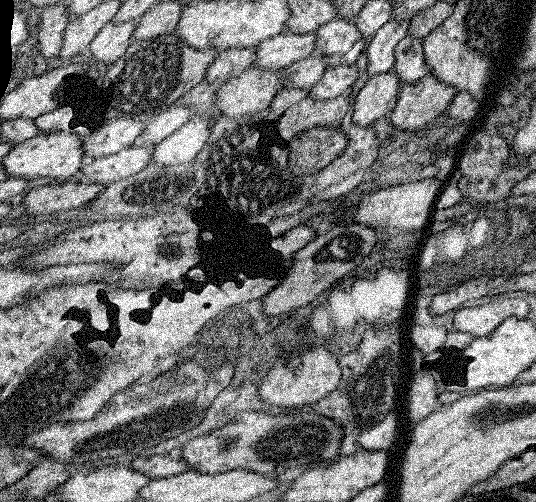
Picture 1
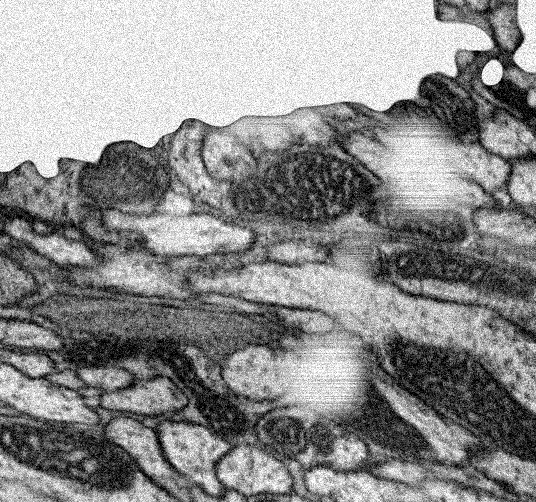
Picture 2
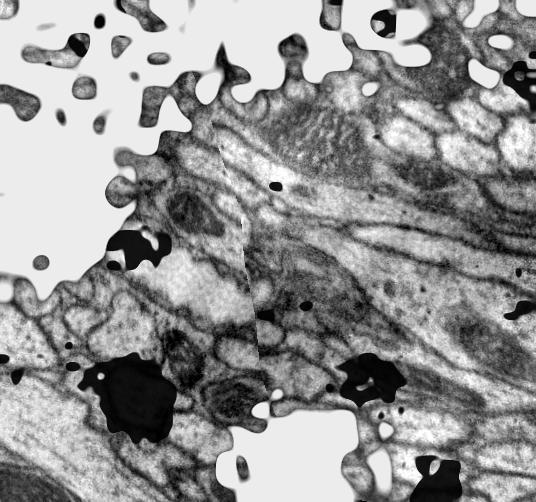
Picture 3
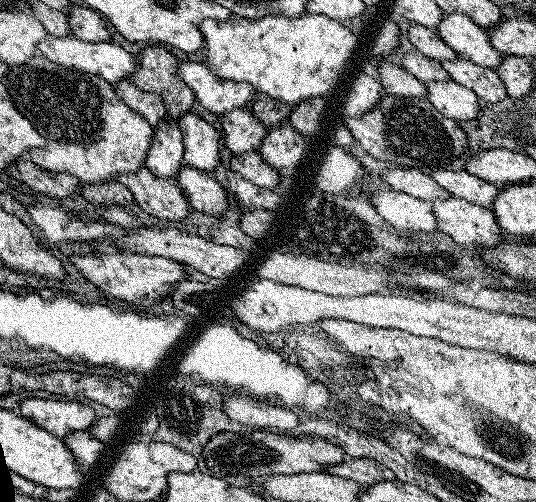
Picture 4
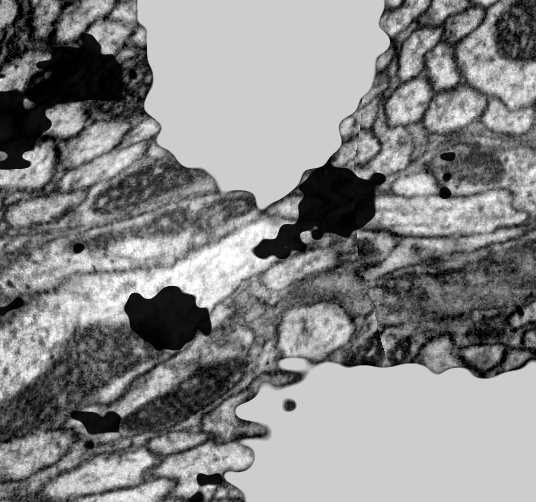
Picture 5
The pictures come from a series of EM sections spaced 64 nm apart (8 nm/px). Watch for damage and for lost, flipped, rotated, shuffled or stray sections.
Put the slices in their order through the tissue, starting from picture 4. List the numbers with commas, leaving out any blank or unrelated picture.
4, 3, 1, 5, 2

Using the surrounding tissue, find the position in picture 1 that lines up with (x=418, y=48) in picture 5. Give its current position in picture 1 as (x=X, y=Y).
(x=394, y=37)

